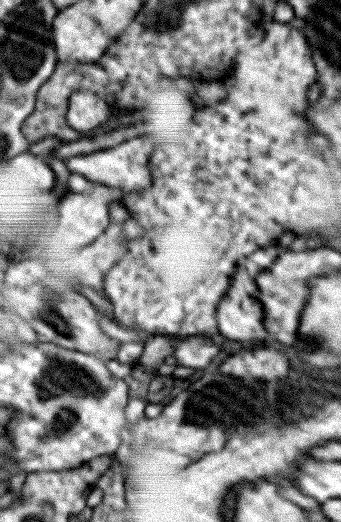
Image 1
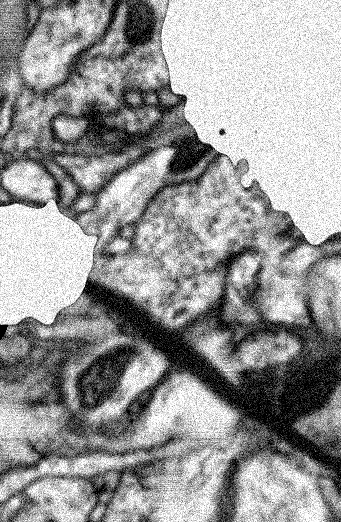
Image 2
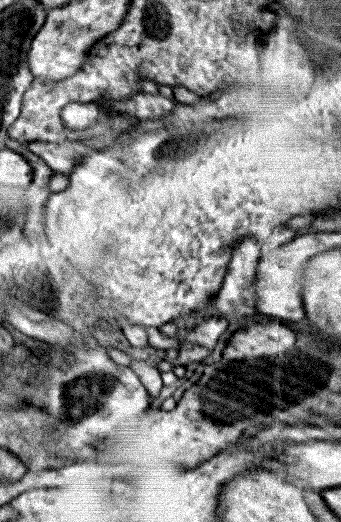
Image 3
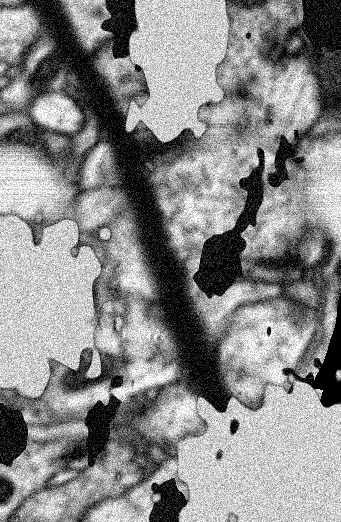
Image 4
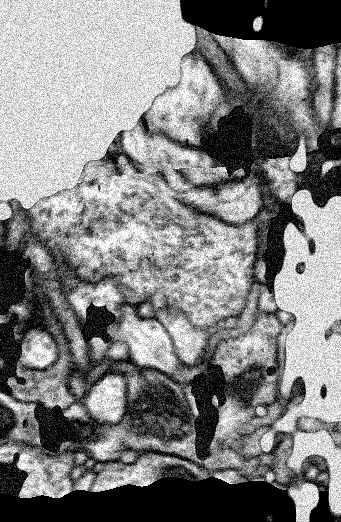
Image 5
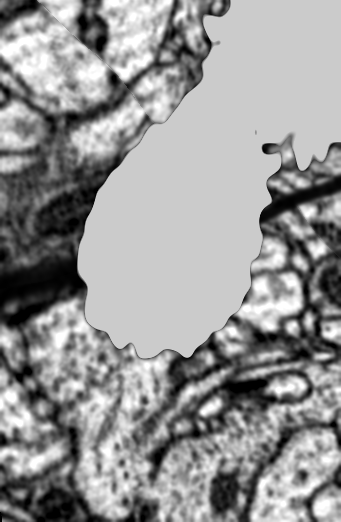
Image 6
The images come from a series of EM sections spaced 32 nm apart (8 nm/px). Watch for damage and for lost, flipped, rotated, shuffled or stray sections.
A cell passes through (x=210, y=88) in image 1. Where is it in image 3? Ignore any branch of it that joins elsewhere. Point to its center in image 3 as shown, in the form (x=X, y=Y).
(x=183, y=96)

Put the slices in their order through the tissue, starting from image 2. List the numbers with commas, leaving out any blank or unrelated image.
2, 3, 4, 6, 5, 1

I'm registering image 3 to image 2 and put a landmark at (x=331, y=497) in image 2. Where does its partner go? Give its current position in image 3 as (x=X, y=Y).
(x=316, y=509)

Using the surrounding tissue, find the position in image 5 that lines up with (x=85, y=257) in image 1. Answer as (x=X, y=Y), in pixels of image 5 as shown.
(x=182, y=343)

